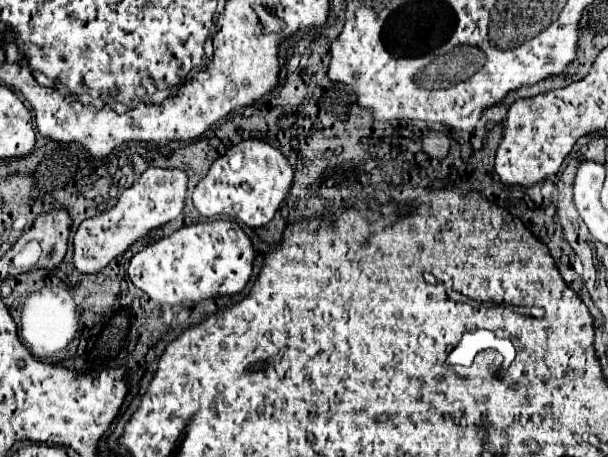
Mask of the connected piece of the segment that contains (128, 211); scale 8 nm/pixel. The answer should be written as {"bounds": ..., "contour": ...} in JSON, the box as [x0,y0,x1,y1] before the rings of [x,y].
{"bounds":[74,167,188,273],"contour":[[[148,167],[142,177],[126,189],[118,203],[96,217],[84,219],[74,235],[74,265],[82,273],[96,273],[106,267],[116,255],[124,253],[134,241],[142,239],[148,231],[166,225],[168,221],[176,219],[186,201],[188,189],[188,175],[182,169],[162,169],[162,167]]]}

